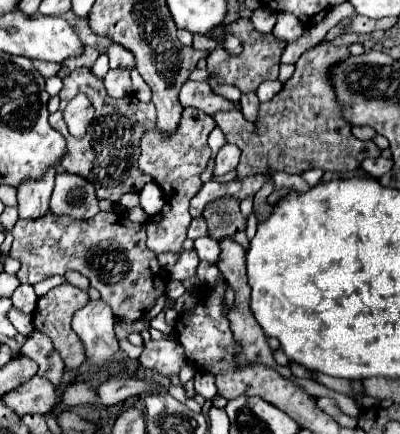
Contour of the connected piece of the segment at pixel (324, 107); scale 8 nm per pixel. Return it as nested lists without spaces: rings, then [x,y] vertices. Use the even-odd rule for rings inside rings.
[[[321,42],[297,60],[295,74],[283,84],[281,92],[273,100],[261,104],[255,122],[247,120],[237,110],[213,116],[217,126],[223,130],[225,140],[241,148],[237,178],[277,170],[303,174],[309,168],[321,168],[323,172],[351,172],[357,170],[365,158],[381,156],[381,150],[371,140],[361,142],[351,134],[351,126],[343,120],[341,106],[325,78],[331,64],[347,56],[347,46]]]

